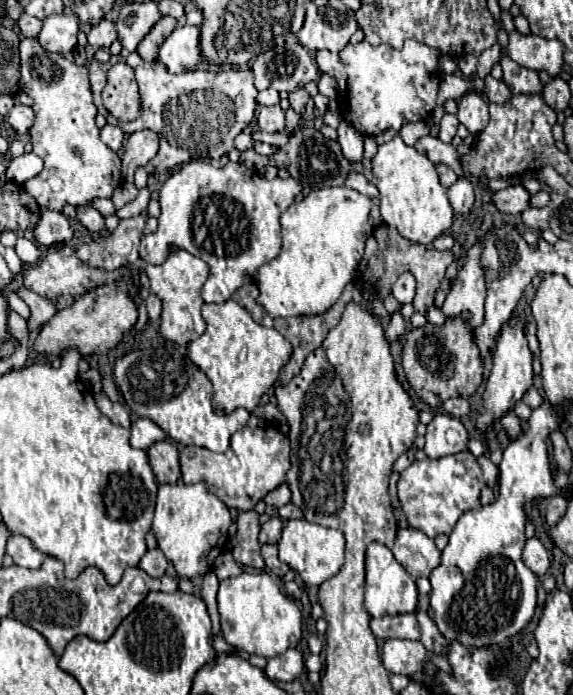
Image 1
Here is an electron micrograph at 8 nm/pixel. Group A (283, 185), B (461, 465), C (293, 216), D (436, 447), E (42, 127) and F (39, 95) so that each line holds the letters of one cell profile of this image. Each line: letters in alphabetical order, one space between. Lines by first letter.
A
B
C
D
E F

